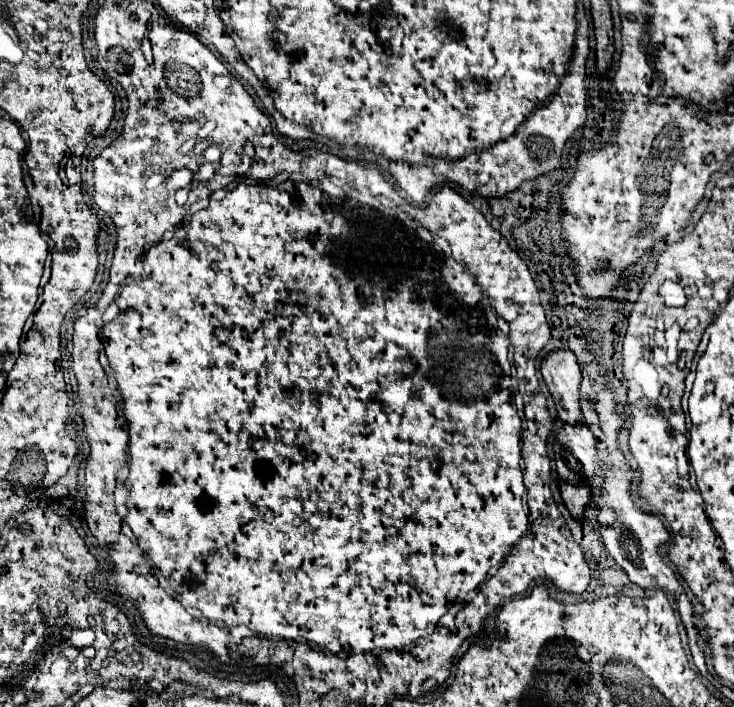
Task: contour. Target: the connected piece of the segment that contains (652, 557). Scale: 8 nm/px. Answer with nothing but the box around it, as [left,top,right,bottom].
[594,388,710,678]

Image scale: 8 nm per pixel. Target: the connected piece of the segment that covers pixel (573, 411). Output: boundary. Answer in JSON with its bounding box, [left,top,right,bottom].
[540,348,582,422]

